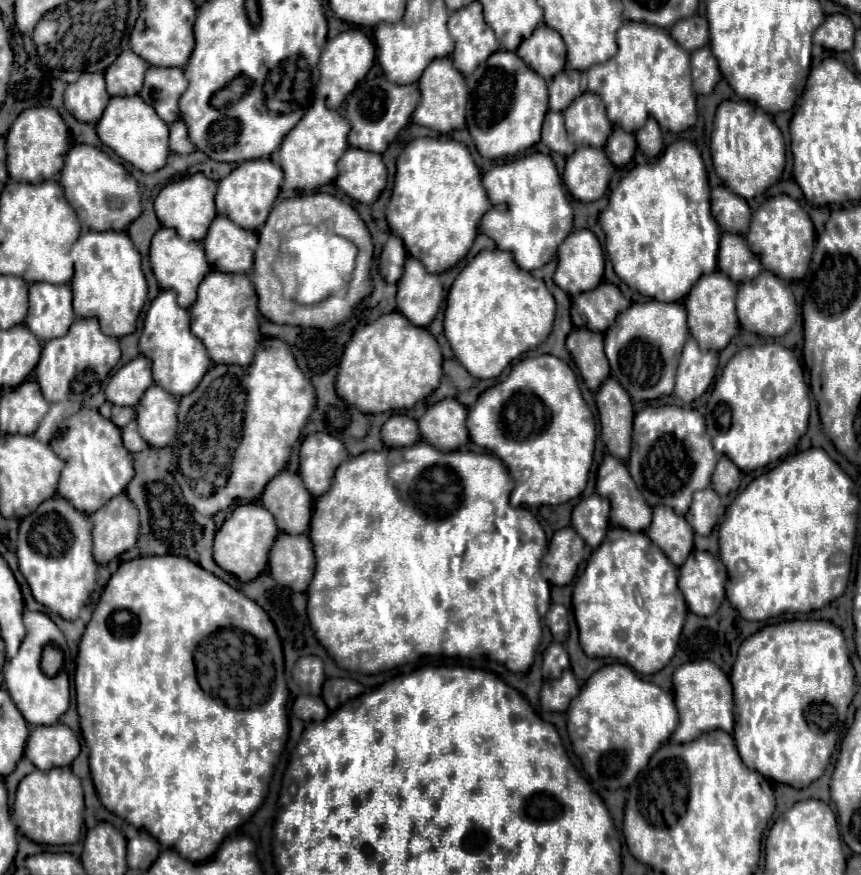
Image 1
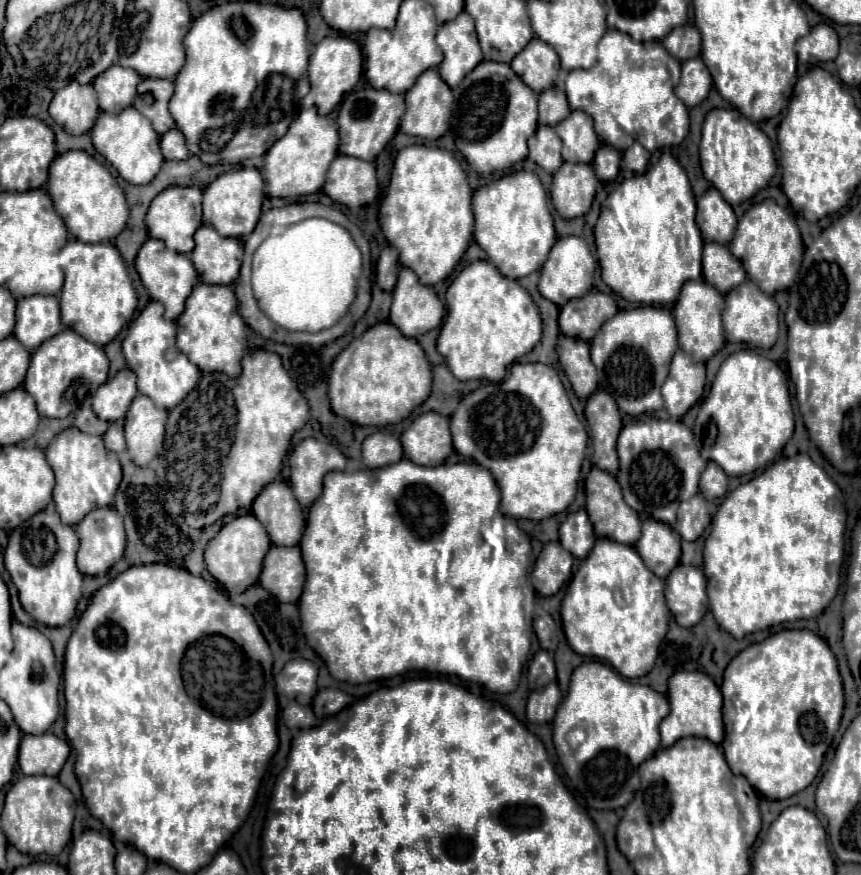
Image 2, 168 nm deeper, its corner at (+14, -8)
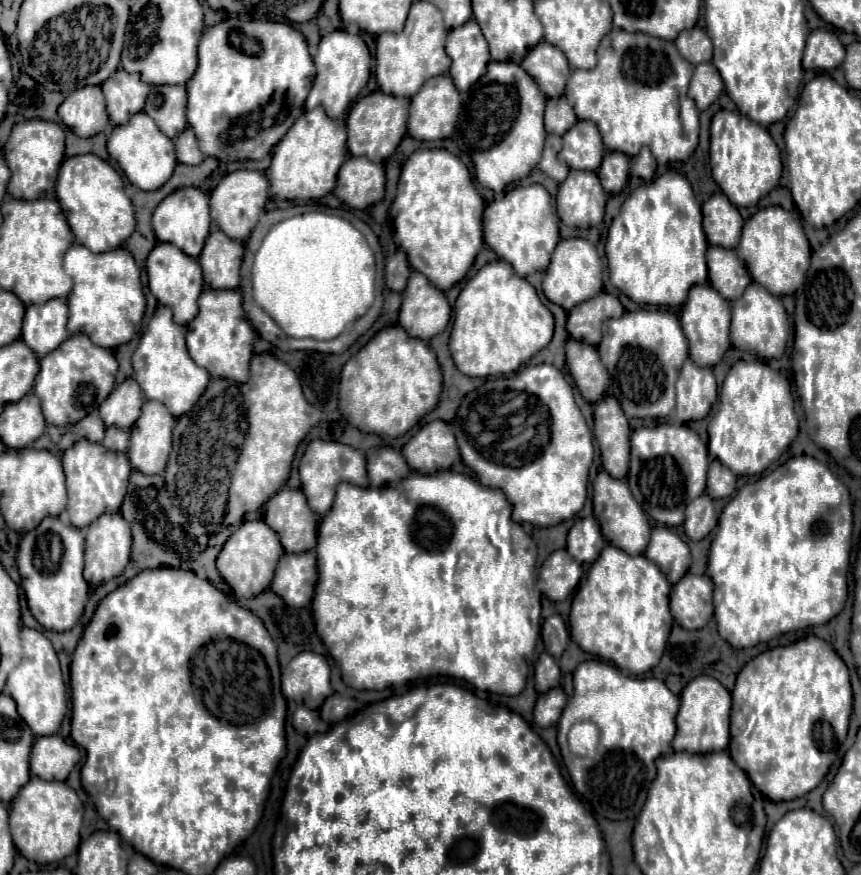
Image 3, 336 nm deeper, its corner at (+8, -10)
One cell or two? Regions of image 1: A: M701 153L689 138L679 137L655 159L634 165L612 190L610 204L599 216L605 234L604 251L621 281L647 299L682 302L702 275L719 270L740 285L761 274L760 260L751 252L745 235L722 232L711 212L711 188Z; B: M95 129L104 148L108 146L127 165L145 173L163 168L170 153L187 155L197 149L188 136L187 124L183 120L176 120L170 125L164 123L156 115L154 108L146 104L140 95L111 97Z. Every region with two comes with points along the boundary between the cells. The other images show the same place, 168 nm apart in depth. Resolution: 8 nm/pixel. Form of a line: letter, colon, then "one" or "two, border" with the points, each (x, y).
A: two, border (722, 232), (718, 240), (716, 254), (717, 268)
B: two, border (169, 125), (168, 148), (171, 152)

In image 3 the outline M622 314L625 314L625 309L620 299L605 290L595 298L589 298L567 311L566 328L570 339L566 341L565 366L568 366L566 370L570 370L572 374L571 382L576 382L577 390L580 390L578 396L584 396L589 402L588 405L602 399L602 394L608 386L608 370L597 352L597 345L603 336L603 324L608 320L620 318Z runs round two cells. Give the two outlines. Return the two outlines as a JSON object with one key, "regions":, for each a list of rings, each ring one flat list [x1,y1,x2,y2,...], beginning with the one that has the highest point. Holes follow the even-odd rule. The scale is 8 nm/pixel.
{"regions":[[[603,290,595,298,589,298,567,311,567,332,571,339,597,347,603,336,603,324,620,318,622,314,625,314,625,309,620,299]],[[576,339,566,341,566,367,570,370,571,382,576,382,578,396,586,398,592,405,602,399,608,386,608,370,602,363,597,347]]]}

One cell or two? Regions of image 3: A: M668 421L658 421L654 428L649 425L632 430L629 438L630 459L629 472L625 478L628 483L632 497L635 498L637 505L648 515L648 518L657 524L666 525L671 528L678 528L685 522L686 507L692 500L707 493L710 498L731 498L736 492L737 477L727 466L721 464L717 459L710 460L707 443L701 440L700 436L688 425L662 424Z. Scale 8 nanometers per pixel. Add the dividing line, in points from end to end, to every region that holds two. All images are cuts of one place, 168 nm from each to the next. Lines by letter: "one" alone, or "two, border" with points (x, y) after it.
A: two, border (710, 460), (706, 472), (705, 492)

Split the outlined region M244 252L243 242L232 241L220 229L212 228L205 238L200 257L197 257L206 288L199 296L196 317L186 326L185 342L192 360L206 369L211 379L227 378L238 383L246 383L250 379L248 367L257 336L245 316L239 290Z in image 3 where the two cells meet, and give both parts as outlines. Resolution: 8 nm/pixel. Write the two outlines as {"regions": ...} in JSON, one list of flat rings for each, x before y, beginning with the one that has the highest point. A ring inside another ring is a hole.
{"regions":[[[212,228,197,257,206,287,239,289,244,252,243,242,232,241,220,229]],[[206,287,199,296,196,317,186,326,185,342,188,353,198,366,206,369,211,379,227,378,238,383,250,379,249,364,253,357,255,329,245,316,239,289]]]}

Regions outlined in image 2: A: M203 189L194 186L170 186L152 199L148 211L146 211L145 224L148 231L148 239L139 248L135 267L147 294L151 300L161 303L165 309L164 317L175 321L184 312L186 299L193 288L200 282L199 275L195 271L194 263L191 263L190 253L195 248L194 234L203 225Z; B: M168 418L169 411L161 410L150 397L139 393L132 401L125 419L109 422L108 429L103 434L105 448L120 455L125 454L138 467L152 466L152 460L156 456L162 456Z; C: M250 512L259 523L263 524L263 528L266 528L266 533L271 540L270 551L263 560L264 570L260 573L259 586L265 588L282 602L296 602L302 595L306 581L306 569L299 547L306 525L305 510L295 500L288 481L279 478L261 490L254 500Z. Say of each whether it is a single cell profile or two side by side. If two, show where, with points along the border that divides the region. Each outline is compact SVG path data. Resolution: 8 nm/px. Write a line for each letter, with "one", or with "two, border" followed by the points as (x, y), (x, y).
A: two, border (149, 237), (155, 237), (170, 249), (188, 255)
B: two, border (125, 419), (122, 424), (126, 445), (125, 454)
C: two, border (271, 545), (285, 546), (298, 545)

